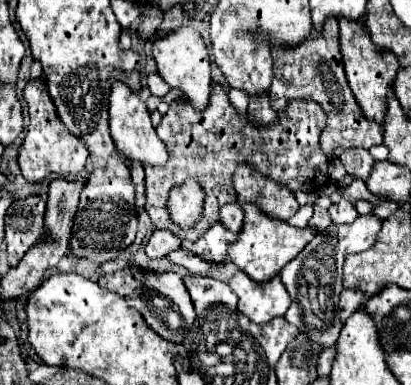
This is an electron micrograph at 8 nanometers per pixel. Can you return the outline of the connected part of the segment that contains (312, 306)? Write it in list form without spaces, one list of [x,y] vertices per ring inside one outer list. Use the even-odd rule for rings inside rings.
[[[374,213],[360,215],[350,225],[330,225],[326,231],[316,233],[304,251],[282,269],[282,283],[292,297],[292,305],[284,317],[312,341],[318,341],[324,347],[338,341],[338,333],[342,329],[342,321],[338,317],[338,297],[342,291],[344,257],[368,249],[374,243],[380,225],[382,219]]]

